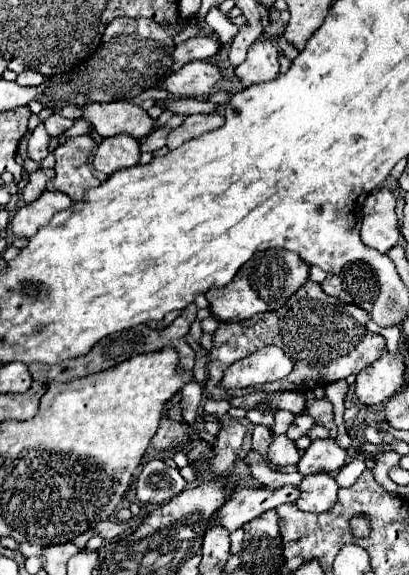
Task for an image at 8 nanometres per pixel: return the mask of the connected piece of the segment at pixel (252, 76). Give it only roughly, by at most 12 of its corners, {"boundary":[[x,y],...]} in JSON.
{"boundary":[[271,41],[251,45],[235,67],[243,87],[279,73],[279,51]]}

